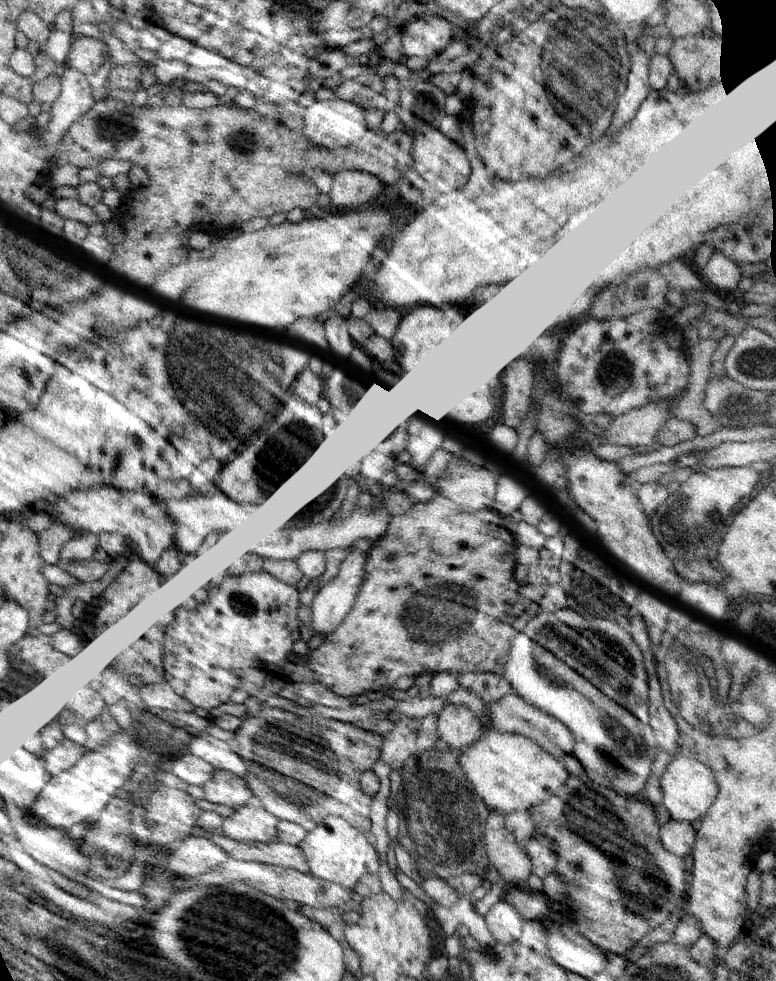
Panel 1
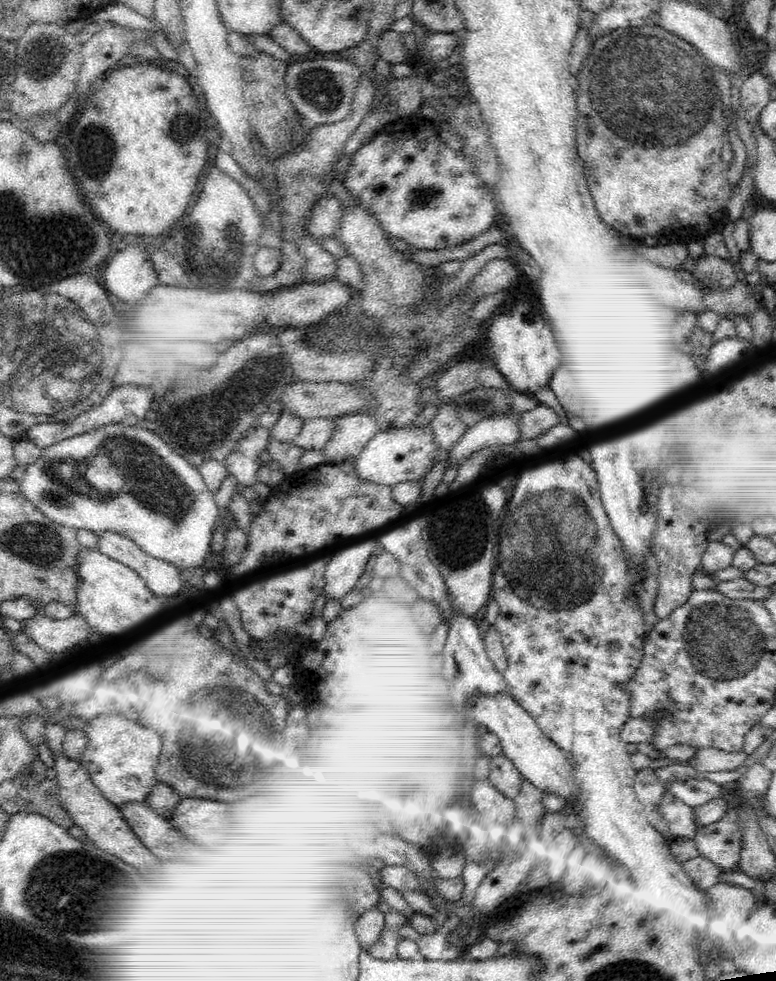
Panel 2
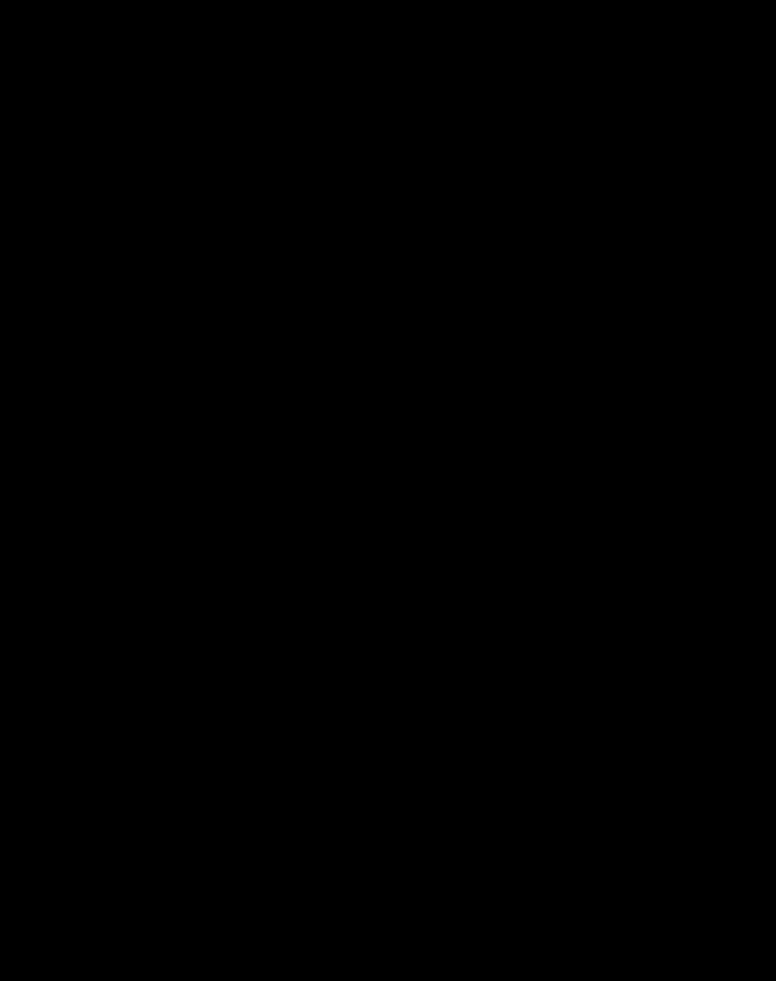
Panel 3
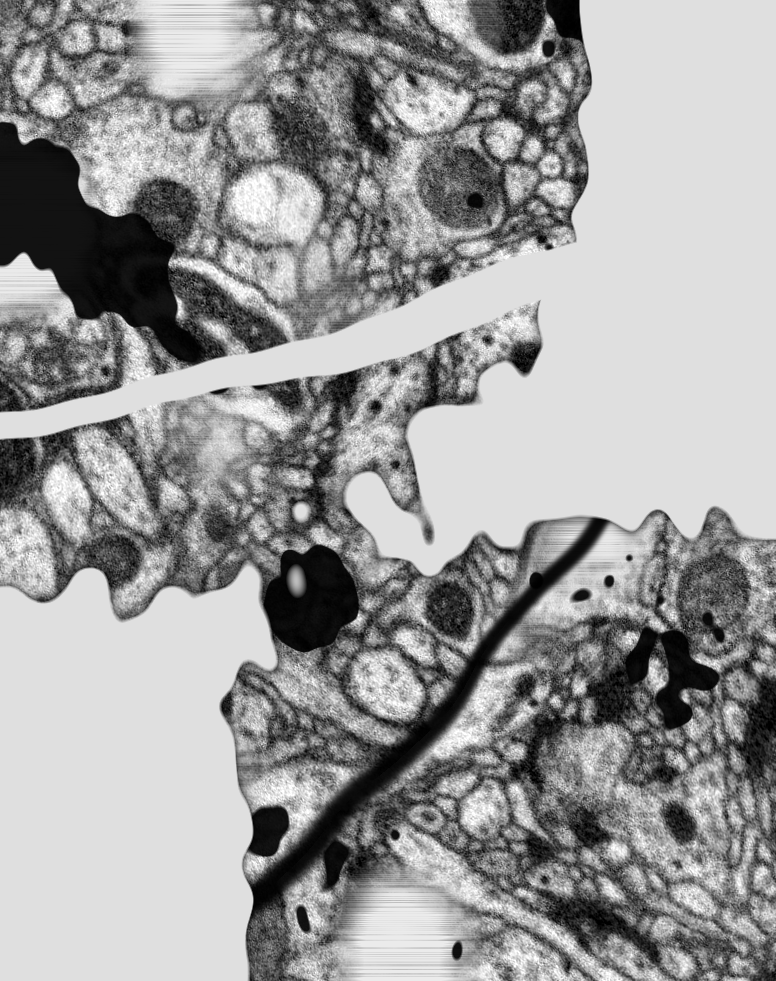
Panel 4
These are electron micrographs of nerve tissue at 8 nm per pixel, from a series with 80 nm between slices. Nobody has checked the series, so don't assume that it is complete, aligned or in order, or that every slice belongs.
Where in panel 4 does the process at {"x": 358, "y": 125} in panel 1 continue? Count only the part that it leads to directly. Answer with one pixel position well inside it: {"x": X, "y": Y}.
{"x": 482, "y": 813}

